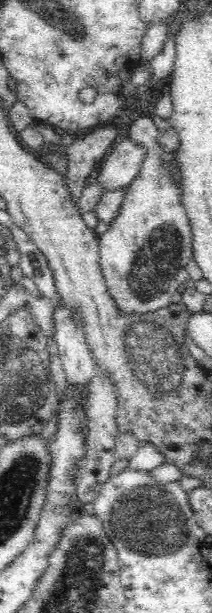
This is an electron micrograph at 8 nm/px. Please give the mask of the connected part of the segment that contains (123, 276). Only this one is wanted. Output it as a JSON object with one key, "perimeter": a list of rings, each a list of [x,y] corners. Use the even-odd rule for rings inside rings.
{"perimeter":[[[139,117],[129,126],[128,136],[133,143],[145,149],[139,174],[127,186],[121,198],[120,214],[109,224],[109,228],[98,238],[100,267],[105,278],[109,295],[116,308],[124,314],[129,312],[155,312],[169,306],[171,298],[178,289],[190,279],[185,267],[193,260],[192,229],[187,213],[182,205],[182,187],[171,175],[164,162],[160,132],[157,131],[152,117]]]}

